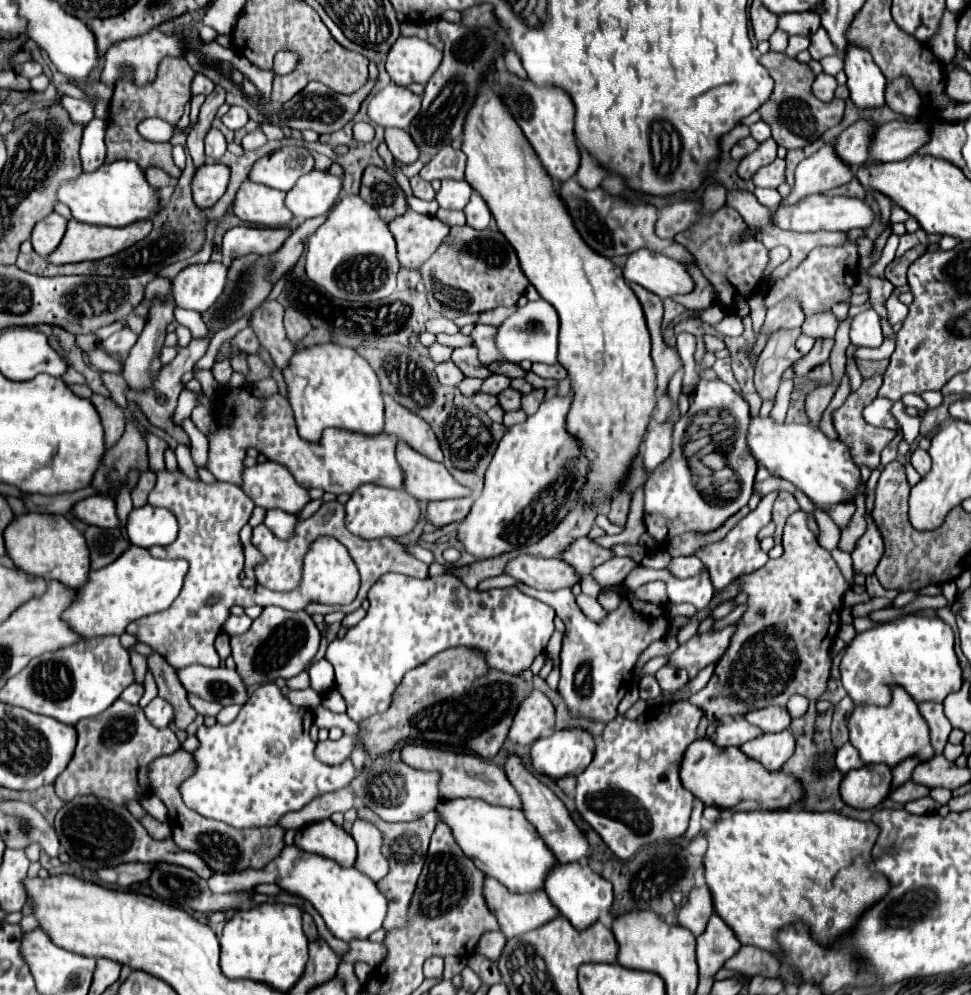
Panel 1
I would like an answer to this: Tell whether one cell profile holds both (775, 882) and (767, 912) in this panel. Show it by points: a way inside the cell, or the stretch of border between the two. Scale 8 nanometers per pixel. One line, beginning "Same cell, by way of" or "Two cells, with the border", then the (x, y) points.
Same cell, by way of (776, 897)

